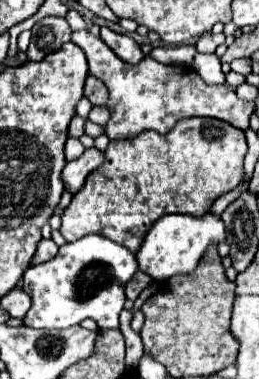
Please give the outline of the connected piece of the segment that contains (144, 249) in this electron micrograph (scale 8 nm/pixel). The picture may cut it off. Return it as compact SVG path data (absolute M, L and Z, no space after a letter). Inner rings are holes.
M210 211L202 217L166 215L158 219L154 227L148 231L136 257L140 257L140 271L148 273L154 281L168 281L174 275L192 273L198 267L198 261L202 259L204 251L210 245L218 245L222 241L224 241L224 223L218 215Z

